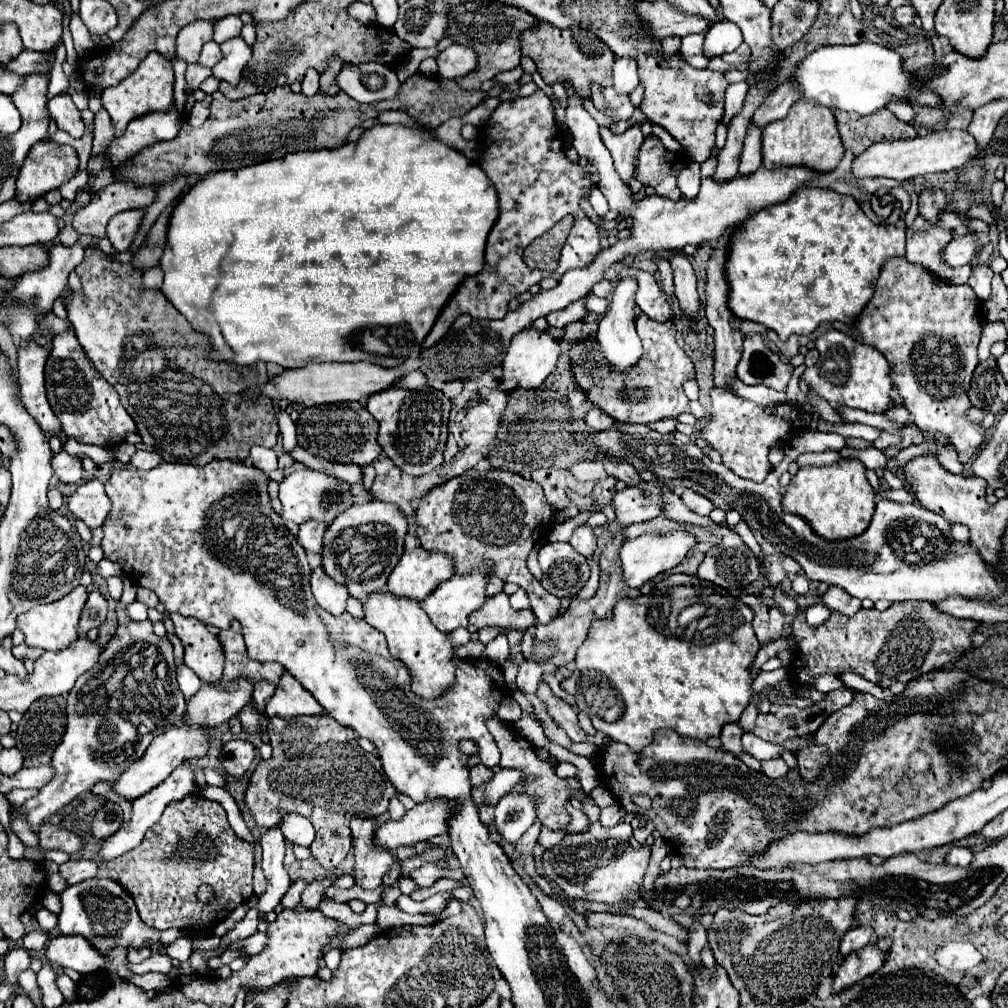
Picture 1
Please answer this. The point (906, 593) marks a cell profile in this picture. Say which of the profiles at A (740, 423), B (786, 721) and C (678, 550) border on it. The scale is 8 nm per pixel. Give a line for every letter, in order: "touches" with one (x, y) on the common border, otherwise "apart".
A: touches (743, 477)
B: apart
C: apart

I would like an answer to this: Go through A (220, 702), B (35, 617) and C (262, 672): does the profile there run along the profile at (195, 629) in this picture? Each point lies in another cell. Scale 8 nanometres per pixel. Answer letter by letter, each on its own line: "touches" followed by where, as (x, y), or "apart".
A: touches (211, 683)
B: apart
C: touches (224, 654)

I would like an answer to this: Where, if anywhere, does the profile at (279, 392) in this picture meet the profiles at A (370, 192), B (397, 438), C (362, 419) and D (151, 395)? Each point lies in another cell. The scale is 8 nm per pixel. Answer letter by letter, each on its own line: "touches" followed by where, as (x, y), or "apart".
A: touches (340, 362)
B: touches (380, 392)
C: touches (333, 403)
D: touches (266, 395)

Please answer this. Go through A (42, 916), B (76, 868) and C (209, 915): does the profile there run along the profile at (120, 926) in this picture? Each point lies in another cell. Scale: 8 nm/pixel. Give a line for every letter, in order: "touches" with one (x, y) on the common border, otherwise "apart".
A: touches (57, 921)
B: touches (84, 880)
C: touches (137, 908)

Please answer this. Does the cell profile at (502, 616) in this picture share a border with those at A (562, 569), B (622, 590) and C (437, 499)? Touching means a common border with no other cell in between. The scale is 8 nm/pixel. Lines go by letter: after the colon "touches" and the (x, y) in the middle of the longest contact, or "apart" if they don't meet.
A: apart
B: touches (530, 626)
C: touches (533, 614)

